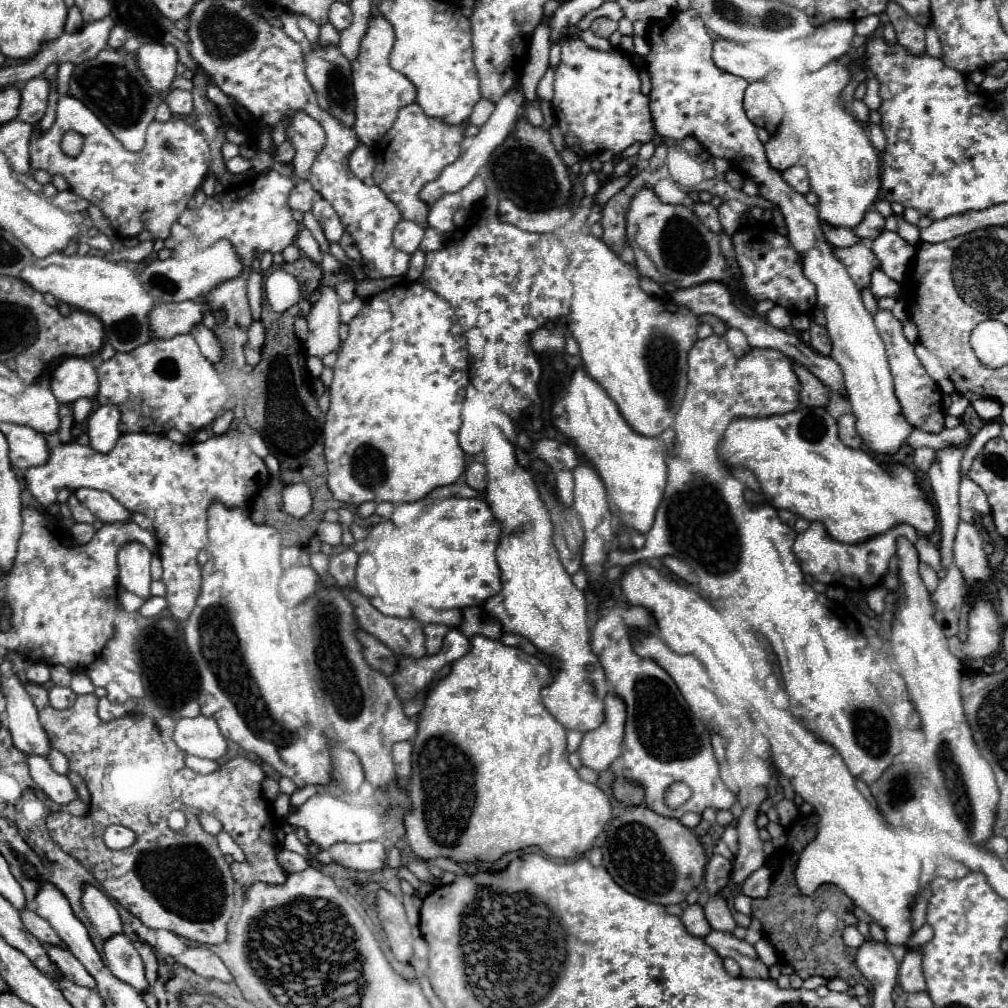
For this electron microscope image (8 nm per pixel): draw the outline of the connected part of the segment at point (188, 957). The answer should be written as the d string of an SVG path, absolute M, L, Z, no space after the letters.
M188 947L186 951L182 951L174 959L180 965L188 967L190 971L194 971L196 975L200 975L200 977L212 977L212 979L220 979L220 981L232 981L232 975L226 969L226 965L220 961L220 957L216 957L206 947Z

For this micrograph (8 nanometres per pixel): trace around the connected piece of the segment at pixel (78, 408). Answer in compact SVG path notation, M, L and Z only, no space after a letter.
M78 399L76 403L74 403L74 419L76 419L76 423L82 423L82 421L86 421L86 417L90 415L90 411L92 411L92 407L94 407L94 403L92 403L92 399Z

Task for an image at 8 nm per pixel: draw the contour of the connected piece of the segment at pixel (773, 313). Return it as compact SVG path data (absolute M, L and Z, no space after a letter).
M772 307L768 313L766 313L766 321L770 325L774 325L776 329L788 329L790 327L790 313L784 311L784 307Z

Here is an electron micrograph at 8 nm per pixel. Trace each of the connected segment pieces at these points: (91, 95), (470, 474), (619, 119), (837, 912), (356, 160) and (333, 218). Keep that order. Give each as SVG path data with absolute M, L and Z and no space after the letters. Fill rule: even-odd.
M104 49L96 59L76 65L68 93L92 109L128 151L140 151L144 147L146 129L154 121L156 107L162 101L158 91L142 77L136 57L122 49Z
M472 463L466 469L466 483L476 489L476 491L484 491L486 489L486 467L482 463Z
M568 37L562 43L562 61L554 71L554 99L552 99L556 123L564 133L566 147L574 151L578 157L592 155L596 151L612 151L612 153L622 153L636 141L646 143L654 137L654 125L652 125L652 115L648 109L648 97L642 95L640 91L640 75L632 61L624 57L618 49L610 51L596 51L588 47L582 39L578 37Z
M778 871L776 879L772 881L774 893L770 891L770 895L766 899L754 901L754 915L762 921L762 925L766 925L766 927L762 927L764 937L776 947L780 959L790 963L802 979L808 979L812 975L820 975L820 977L826 977L826 979L840 977L852 987L862 983L870 989L870 983L862 977L862 973L856 967L856 961L854 961L856 949L846 947L844 941L842 941L842 929L846 925L856 925L856 917L852 913L852 901L842 891L828 893L830 887L826 885L826 887L820 889L820 893L806 897L806 903L804 903L804 897L800 893L792 893L792 887L794 887L792 871ZM816 909L830 909L832 911L832 915L836 917L832 931L816 929Z
M360 145L360 147L350 155L350 169L352 169L352 173L354 173L358 179L362 179L362 181L370 179L370 175L374 173L374 155L372 155L370 147Z
M318 199L318 201L314 203L314 207L312 207L312 213L314 213L316 221L320 223L326 239L328 239L330 243L338 243L338 241L342 239L342 235L344 235L344 225L340 223L340 217L338 217L338 213L334 211L334 207L332 207L328 201Z

